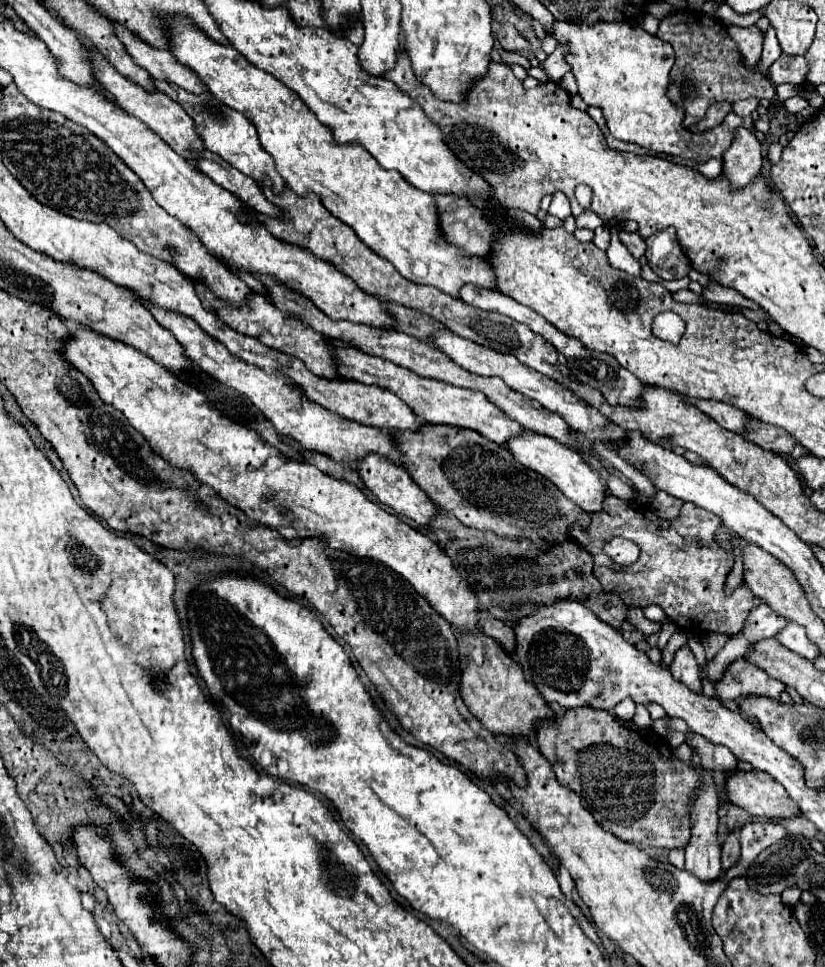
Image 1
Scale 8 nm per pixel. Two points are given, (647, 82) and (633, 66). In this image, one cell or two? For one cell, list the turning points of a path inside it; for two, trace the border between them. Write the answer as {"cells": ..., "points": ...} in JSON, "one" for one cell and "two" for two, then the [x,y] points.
{"cells":"one","points":[[637,77]]}

